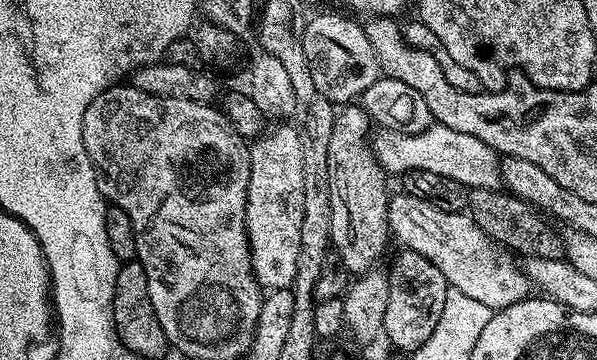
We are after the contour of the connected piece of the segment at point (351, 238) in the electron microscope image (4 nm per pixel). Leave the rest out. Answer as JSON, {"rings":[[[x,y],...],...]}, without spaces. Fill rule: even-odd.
{"rings":[[[348,103],[337,112],[334,131],[330,131],[330,155],[328,156],[328,178],[330,179],[330,223],[332,224],[332,249],[342,255],[349,274],[359,275],[373,268],[384,251],[384,244],[390,241],[388,228],[389,178],[376,157],[370,138],[374,133],[374,122],[367,110],[356,103]]]}

